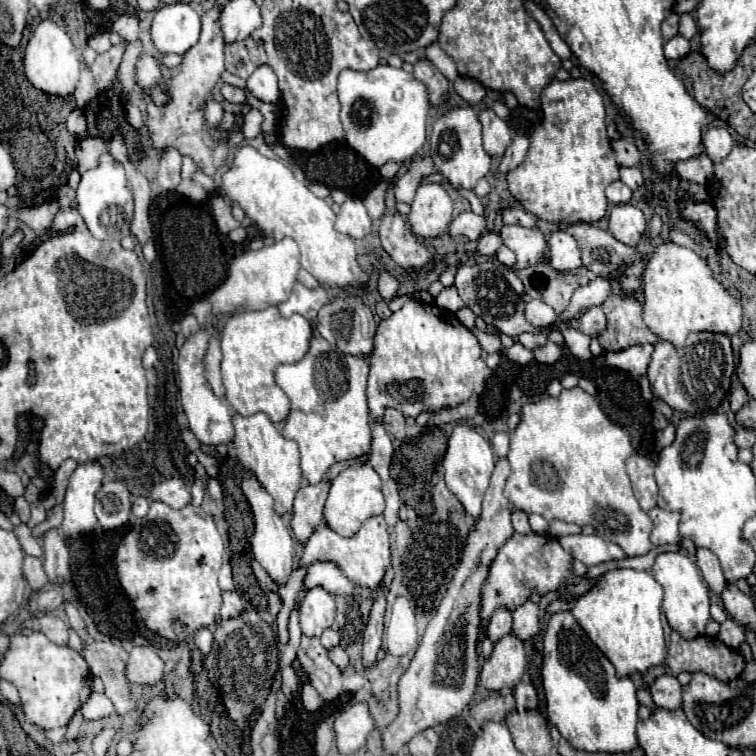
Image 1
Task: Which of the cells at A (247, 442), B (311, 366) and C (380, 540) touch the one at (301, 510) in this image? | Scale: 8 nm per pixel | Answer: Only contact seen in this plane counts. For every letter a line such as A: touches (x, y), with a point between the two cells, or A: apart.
A: touches (294, 497)
B: touches (316, 483)
C: touches (312, 533)

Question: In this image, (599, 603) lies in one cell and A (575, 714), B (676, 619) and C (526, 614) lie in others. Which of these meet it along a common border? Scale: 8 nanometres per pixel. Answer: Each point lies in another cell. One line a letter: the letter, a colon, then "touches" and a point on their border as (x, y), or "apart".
A: touches (597, 647)
B: touches (662, 597)
C: apart

